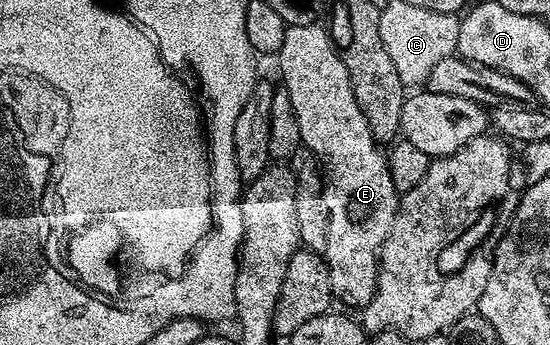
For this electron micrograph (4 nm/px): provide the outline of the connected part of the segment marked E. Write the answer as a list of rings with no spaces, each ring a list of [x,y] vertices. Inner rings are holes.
[[[315,22],[288,26],[277,61],[283,73],[282,89],[287,91],[297,116],[302,149],[316,158],[323,175],[323,206],[329,220],[325,257],[331,293],[339,296],[342,290],[374,291],[379,253],[389,228],[393,228],[401,197],[389,176],[384,147],[369,132],[369,120],[365,120],[365,112],[353,96],[349,72],[345,72],[339,51],[324,27],[322,30]]]

